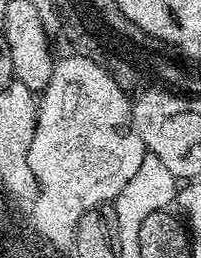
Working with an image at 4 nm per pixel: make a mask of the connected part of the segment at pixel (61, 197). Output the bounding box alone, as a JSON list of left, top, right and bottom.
[28,53,148,242]

